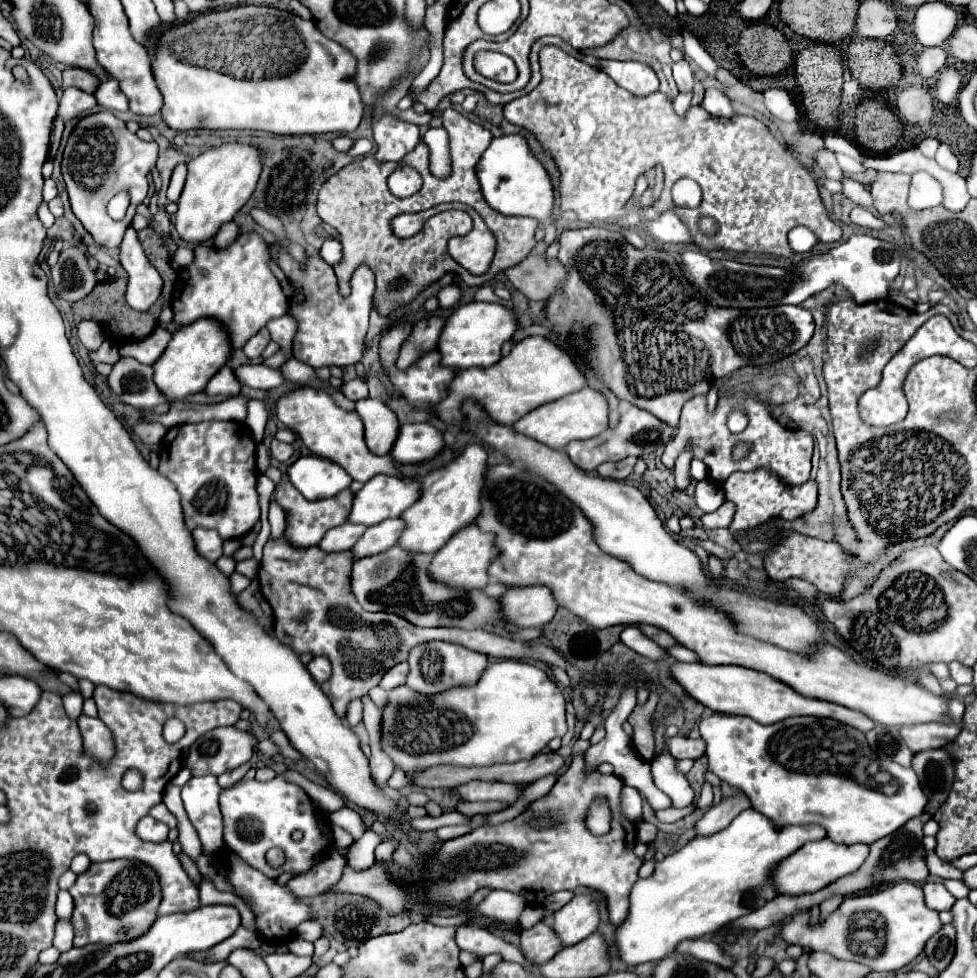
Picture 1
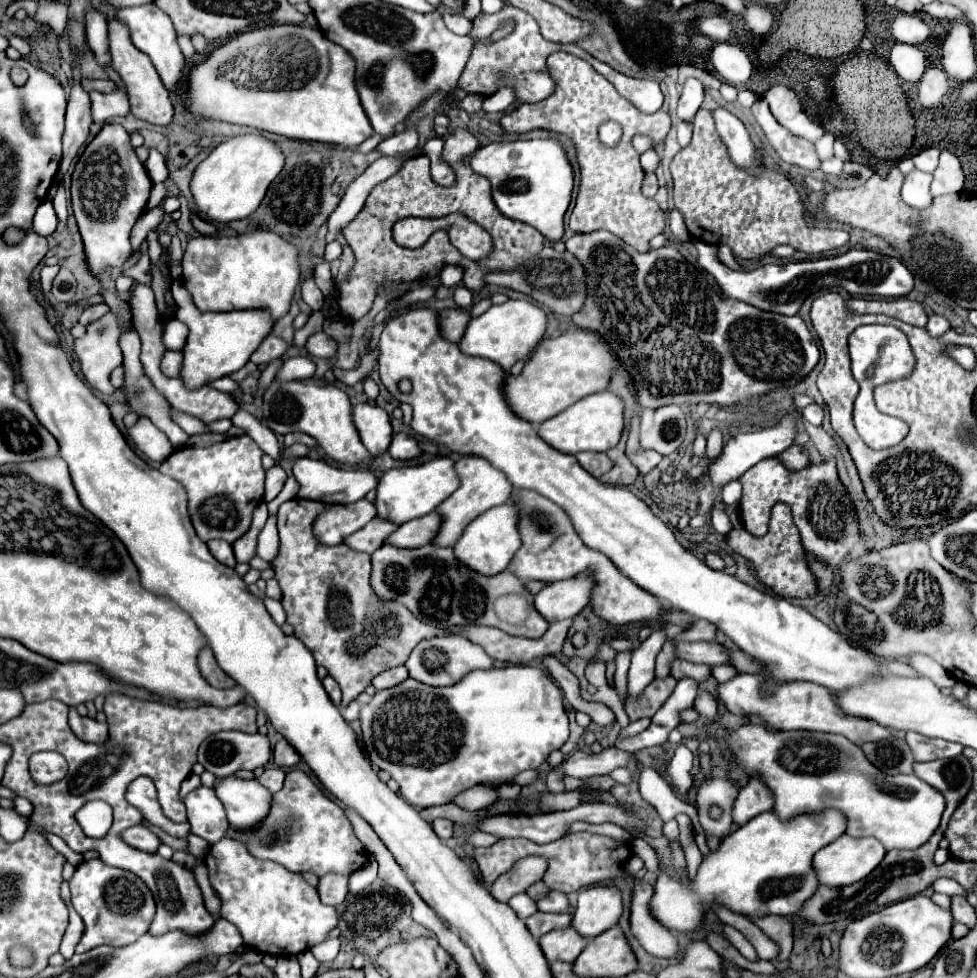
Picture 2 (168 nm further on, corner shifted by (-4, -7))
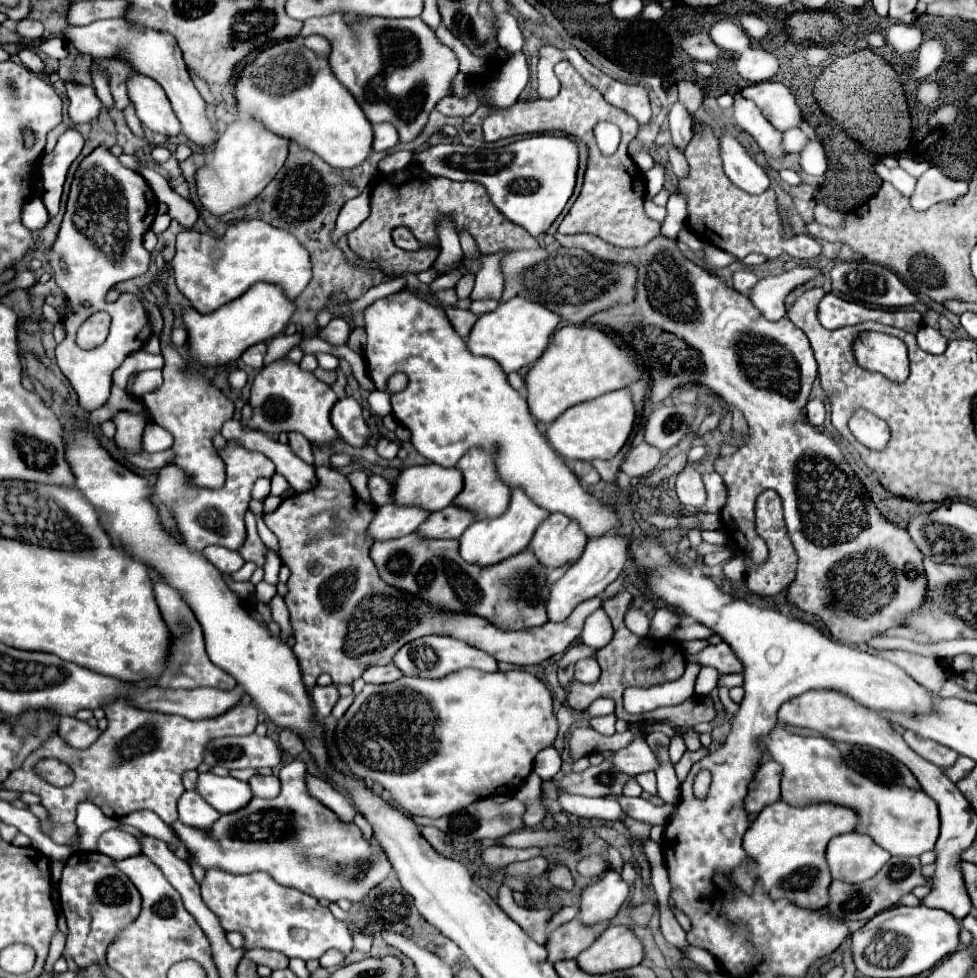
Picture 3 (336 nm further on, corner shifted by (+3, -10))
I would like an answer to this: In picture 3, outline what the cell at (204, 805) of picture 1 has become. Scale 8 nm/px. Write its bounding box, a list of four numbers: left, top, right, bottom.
[177,792,221,830]

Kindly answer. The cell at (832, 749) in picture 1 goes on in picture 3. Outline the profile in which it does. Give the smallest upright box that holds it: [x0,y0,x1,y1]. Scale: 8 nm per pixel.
[759,724,939,856]

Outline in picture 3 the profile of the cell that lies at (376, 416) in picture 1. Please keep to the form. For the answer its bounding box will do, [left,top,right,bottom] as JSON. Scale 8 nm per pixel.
[331,398,371,448]

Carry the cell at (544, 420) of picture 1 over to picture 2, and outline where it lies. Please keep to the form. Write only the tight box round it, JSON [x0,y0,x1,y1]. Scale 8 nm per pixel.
[538,391,624,455]

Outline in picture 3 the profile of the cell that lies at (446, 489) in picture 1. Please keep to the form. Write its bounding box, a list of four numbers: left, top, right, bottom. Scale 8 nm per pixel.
[453,450,511,520]

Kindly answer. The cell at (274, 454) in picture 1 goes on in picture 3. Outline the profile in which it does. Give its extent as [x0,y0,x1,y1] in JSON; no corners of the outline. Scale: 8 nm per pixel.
[289,432,313,464]

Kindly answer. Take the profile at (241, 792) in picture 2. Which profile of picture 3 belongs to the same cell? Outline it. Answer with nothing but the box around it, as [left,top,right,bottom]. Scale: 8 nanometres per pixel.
[197,774,253,814]

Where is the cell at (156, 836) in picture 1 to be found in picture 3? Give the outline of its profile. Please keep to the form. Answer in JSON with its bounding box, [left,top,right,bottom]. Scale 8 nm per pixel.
[97,830,141,860]

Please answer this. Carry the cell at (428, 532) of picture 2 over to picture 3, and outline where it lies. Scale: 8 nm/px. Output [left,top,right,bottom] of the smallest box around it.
[415,506,475,540]

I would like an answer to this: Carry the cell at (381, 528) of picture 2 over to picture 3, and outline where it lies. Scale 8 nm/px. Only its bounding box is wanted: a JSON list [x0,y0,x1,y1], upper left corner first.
[367,506,429,542]

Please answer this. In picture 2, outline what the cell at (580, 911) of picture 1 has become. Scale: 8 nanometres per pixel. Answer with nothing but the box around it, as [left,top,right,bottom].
[572,885,622,937]

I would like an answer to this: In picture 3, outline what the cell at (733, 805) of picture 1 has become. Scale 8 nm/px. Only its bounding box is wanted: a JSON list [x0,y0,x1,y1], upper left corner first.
[745,762,781,816]

